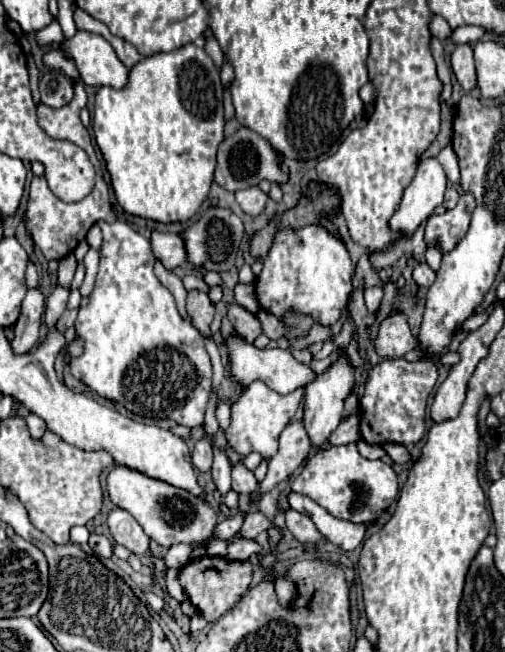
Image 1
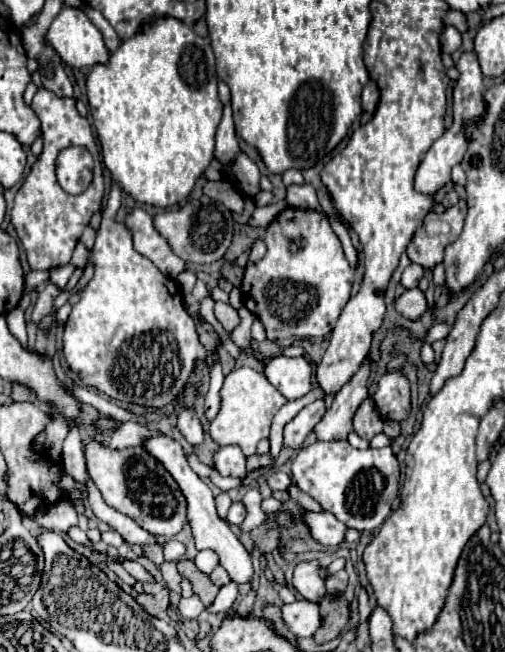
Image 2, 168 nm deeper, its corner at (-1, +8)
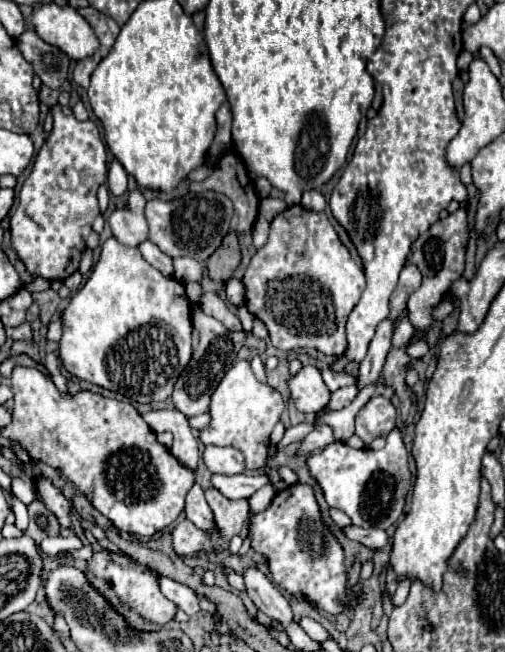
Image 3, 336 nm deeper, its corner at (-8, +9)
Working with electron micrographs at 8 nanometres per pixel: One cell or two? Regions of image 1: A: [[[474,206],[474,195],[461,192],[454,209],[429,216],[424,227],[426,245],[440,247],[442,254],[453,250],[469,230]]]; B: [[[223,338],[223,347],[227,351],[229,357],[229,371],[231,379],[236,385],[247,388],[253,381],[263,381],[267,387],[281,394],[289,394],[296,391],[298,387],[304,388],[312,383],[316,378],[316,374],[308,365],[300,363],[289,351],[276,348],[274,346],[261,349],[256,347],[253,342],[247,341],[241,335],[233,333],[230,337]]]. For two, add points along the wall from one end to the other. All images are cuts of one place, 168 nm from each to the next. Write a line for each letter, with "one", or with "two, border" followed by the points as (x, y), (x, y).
A: one
B: one

